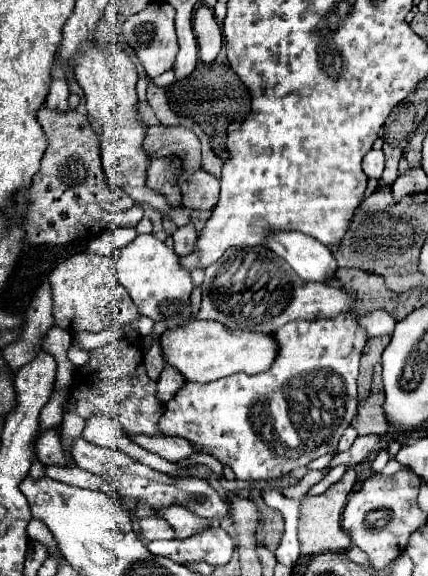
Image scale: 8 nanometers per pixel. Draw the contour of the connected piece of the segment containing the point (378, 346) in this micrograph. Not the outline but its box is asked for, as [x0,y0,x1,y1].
[358,336,390,400]

